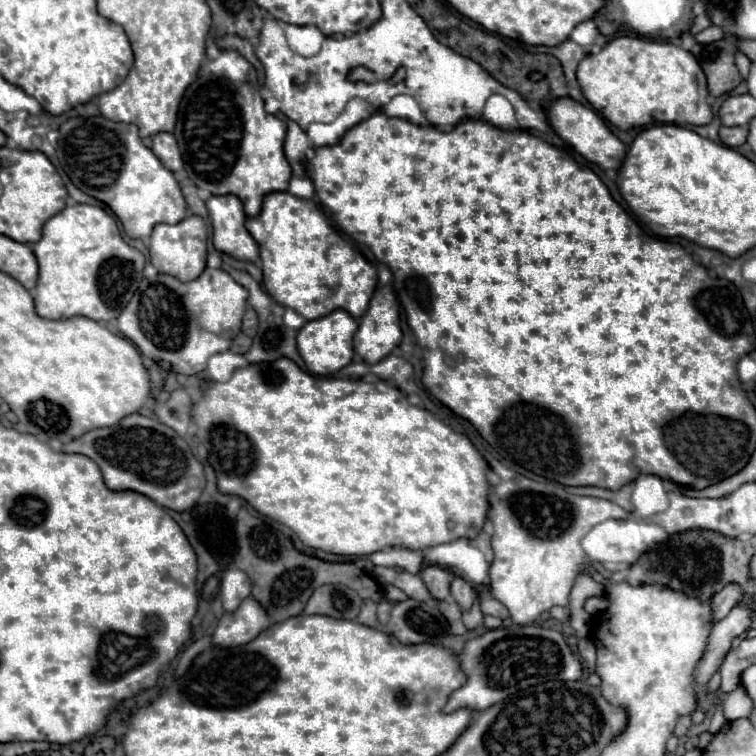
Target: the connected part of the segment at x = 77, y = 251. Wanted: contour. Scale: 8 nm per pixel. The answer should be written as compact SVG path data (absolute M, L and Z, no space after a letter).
M89 204L65 206L49 218L33 254L39 264L35 312L47 320L85 316L107 322L117 318L139 288L145 266L145 256L121 238L115 220L101 206Z

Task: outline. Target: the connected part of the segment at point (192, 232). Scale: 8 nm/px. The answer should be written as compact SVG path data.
M187 216L179 224L157 224L149 238L149 260L161 272L175 276L181 282L191 282L205 270L207 262L207 230L199 216Z

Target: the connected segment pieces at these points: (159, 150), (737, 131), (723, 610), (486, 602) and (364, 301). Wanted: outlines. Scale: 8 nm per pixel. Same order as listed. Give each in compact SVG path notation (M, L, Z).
M159 132L153 136L153 152L171 172L179 172L183 168L183 158L177 140L171 132Z
M721 126L719 130L719 138L725 146L731 146L731 148L737 148L741 144L747 142L747 136L749 136L749 128L747 126L735 126L735 128L727 128L727 126Z
M729 584L721 592L717 592L713 596L713 602L711 602L713 620L719 622L721 618L725 618L729 614L729 610L739 602L739 598L741 598L741 586L739 584Z
M481 598L481 612L483 614L491 614L491 616L497 616L497 618L507 618L509 616L509 610L505 610L505 606L501 606L501 602L497 602L495 598Z
M273 192L265 196L263 210L257 218L247 218L247 230L259 244L263 264L263 286L285 308L293 308L305 320L325 316L331 310L345 310L353 318L361 318L369 308L369 300L377 288L377 270L347 244L319 210L313 200L301 200L289 192Z

